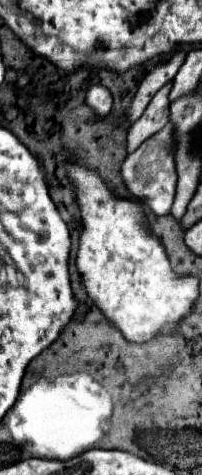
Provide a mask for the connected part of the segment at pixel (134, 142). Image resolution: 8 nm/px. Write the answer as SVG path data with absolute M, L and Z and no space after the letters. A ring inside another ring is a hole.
M167 83L167 87L157 91L157 95L151 99L145 113L131 125L127 133L127 151L129 153L133 153L145 139L149 139L153 133L157 133L161 127L167 125L169 105L171 105L171 101L167 99L167 91L171 91L171 83Z

